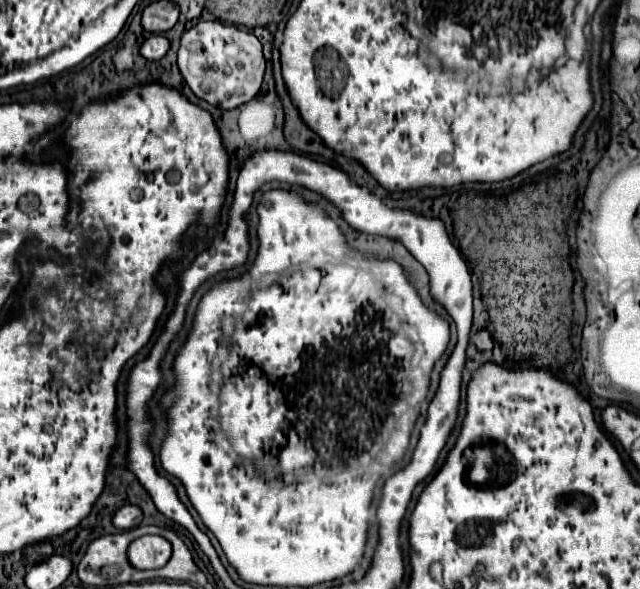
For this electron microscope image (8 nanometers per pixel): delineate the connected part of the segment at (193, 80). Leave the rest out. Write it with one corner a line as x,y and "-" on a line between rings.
219,20
199,22
181,36
177,64
185,84
193,90
193,94
221,110
239,108
255,98
255,94
261,90
265,74
261,42
251,32

